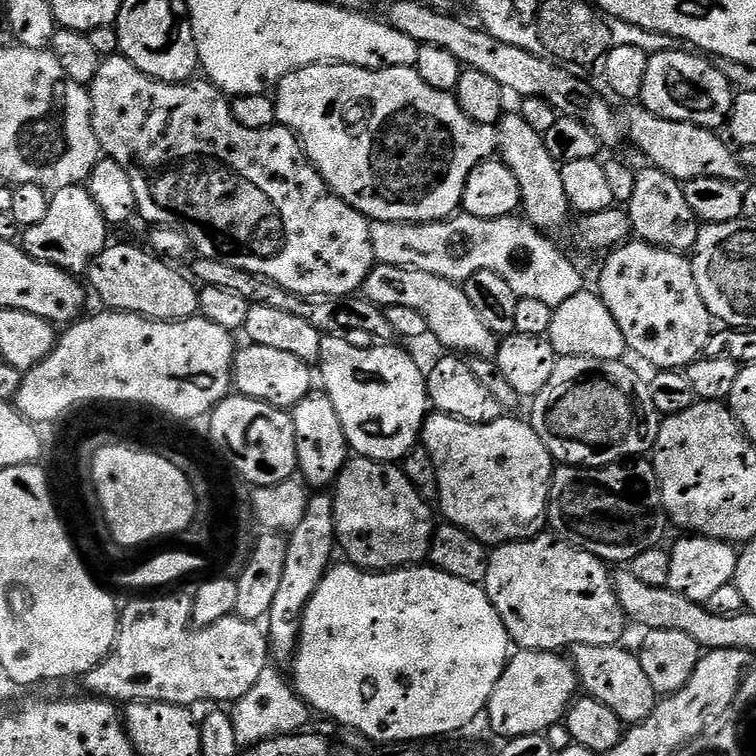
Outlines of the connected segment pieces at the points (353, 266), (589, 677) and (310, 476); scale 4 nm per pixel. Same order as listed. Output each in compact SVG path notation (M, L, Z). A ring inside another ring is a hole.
M119 54L101 59L98 74L90 85L92 98L92 125L94 134L100 139L100 146L105 157L116 160L128 168L130 182L134 182L134 196L136 210L145 216L152 226L167 226L181 228L192 242L192 247L205 260L221 260L230 266L238 266L238 270L246 270L250 274L265 276L282 286L287 292L295 296L309 298L323 298L326 296L350 296L359 293L364 287L370 270L375 268L378 261L374 254L374 246L370 238L372 224L367 216L363 216L354 206L350 206L344 199L328 187L327 182L320 177L307 156L300 142L300 137L283 126L273 126L266 130L249 130L242 126L238 118L232 113L232 100L221 92L211 80L207 78L193 78L182 84L167 84L161 80L150 78L134 66L124 56Z
M578 644L571 649L570 659L583 691L598 702L610 706L625 725L641 724L656 708L658 697L650 678L642 671L642 662L635 651L627 652L624 646L586 646Z
M313 391L311 396L302 398L290 412L296 434L296 463L301 477L313 489L324 490L335 485L340 479L340 472L350 459L348 439L342 430L342 422L338 418L338 410L334 410L334 402L324 395L323 391Z

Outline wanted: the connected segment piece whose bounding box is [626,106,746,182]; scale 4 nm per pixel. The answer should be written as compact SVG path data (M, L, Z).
M632 106L628 112L628 120L626 116L626 132L636 143L636 148L645 156L647 163L653 168L662 170L666 174L670 174L676 180L681 182L685 180L693 180L694 178L722 178L733 182L743 181L746 173L742 165L740 165L740 157L734 151L731 143L724 144L724 140L711 128L700 128L696 124L687 124L686 122L678 122L677 120L667 120L661 116L655 116L653 112L648 111L643 106Z

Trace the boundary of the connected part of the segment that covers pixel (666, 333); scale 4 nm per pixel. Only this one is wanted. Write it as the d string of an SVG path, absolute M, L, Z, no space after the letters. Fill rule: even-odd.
M629 242L612 249L603 260L598 295L614 314L631 355L641 356L656 370L684 370L707 353L714 318L698 294L692 262L685 253Z

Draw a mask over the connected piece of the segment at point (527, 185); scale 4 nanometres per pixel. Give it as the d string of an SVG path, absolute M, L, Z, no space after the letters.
M508 114L498 125L498 135L499 155L504 164L510 166L514 178L518 178L520 203L528 223L535 224L541 230L566 223L570 217L570 205L566 198L566 186L562 186L561 165L550 158L550 150L546 150L541 132L534 130L534 126L530 126L530 122L526 122L523 116Z

